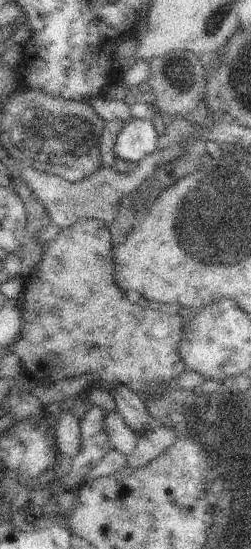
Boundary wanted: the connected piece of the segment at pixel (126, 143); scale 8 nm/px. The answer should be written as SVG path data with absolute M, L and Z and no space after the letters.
M139 120L128 123L116 144L118 159L140 165L160 149L161 138L154 120Z

